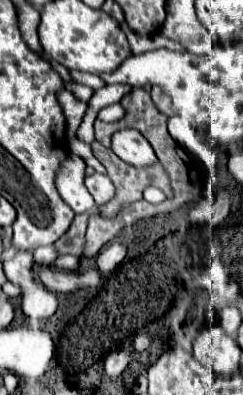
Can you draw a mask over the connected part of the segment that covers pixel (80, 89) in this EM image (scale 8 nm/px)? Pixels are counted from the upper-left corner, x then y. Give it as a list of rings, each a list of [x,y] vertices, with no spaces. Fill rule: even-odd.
[[[63,82],[67,90],[71,90],[75,94],[75,98],[79,98],[81,102],[89,102],[91,96],[93,96],[93,90],[87,88],[87,86],[81,86],[81,84],[75,84],[75,82]]]

